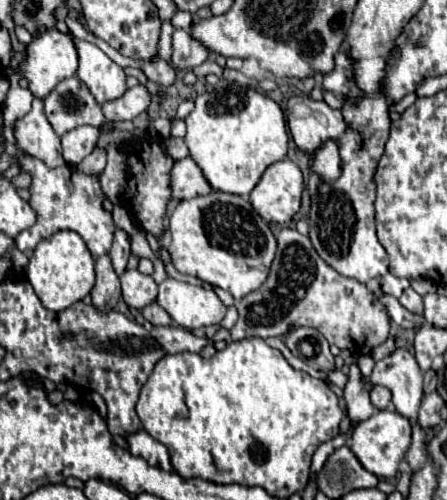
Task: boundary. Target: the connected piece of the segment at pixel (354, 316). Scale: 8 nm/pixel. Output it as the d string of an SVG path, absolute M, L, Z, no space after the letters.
M283 228L277 234L277 254L267 282L237 302L237 310L239 320L231 328L231 340L251 336L281 338L293 326L307 326L317 328L329 344L355 352L363 346L363 354L369 354L389 336L389 318L375 294L369 292L365 284L333 270L319 258L311 240L293 228Z

